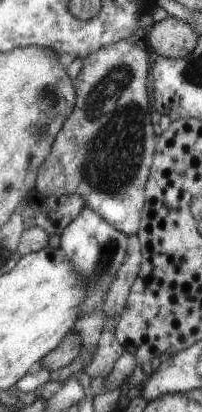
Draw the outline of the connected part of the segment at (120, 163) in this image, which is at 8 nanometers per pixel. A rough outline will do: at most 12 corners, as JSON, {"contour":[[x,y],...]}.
{"contour":[[134,40],[82,58],[35,193],[137,235],[154,133]]}

